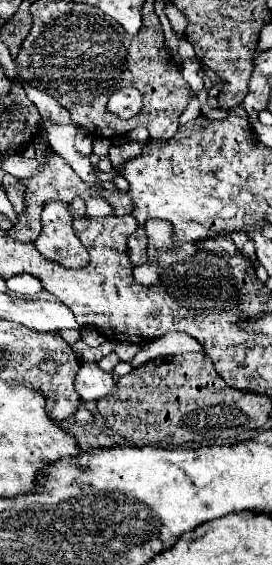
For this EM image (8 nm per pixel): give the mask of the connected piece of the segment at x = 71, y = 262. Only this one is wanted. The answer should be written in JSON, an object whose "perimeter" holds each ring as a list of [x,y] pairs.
{"perimeter":[[[62,201],[46,203],[42,211],[42,233],[36,239],[36,247],[44,257],[80,269],[88,263],[88,253],[76,237],[72,223],[70,205],[62,205]]]}

